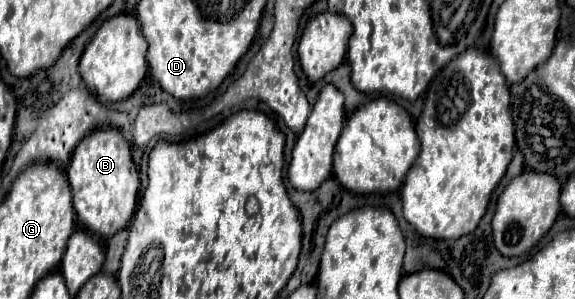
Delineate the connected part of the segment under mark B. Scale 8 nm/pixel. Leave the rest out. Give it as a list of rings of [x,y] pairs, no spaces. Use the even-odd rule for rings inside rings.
[[[94,130],[86,136],[86,140],[74,150],[66,174],[72,188],[74,210],[90,232],[110,238],[130,222],[138,204],[140,180],[132,162],[132,148],[120,130]]]

